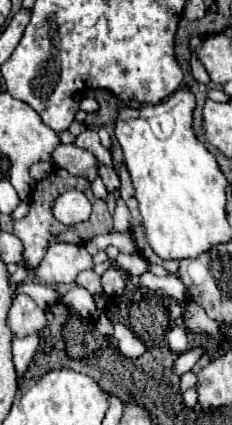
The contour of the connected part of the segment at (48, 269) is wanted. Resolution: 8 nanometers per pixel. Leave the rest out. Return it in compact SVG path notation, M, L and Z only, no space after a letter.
M56 242L48 248L40 266L32 270L32 276L48 286L66 286L88 268L94 268L94 262L84 246Z

